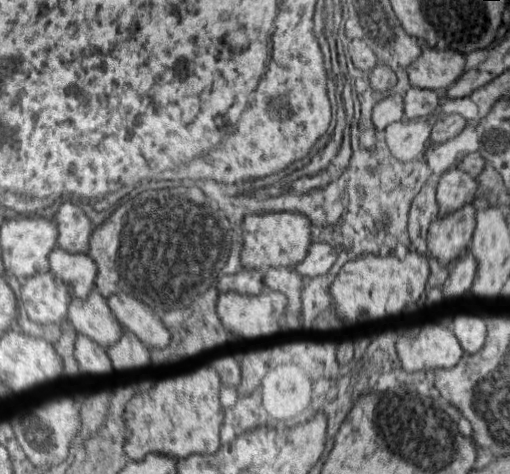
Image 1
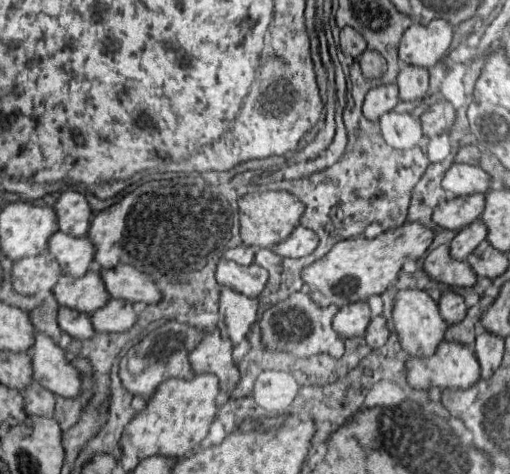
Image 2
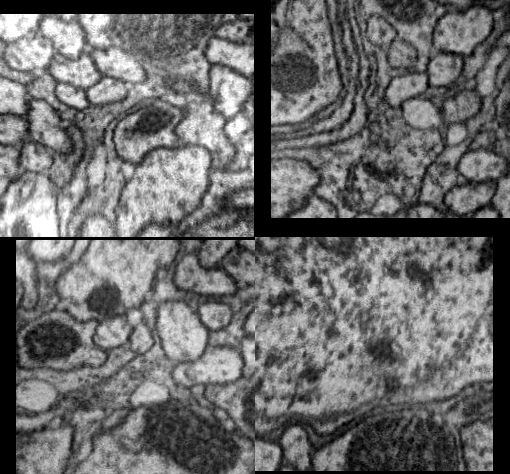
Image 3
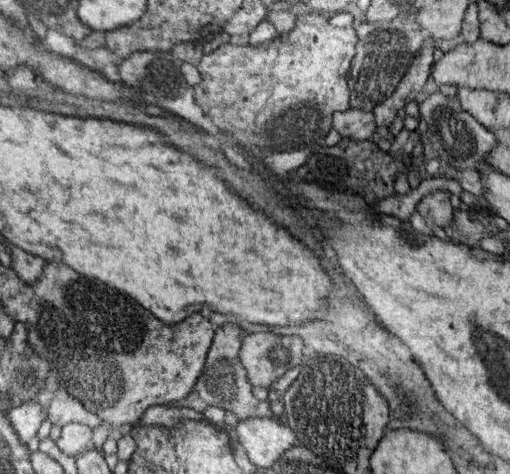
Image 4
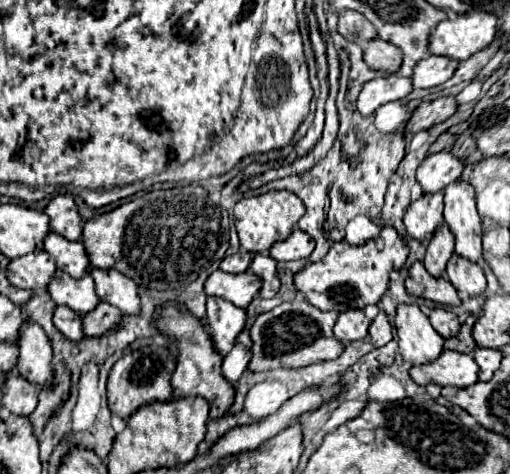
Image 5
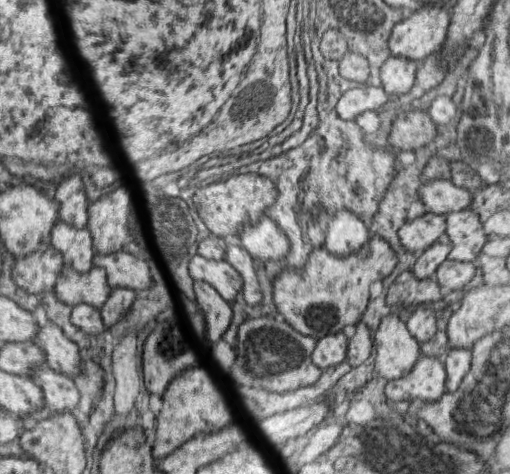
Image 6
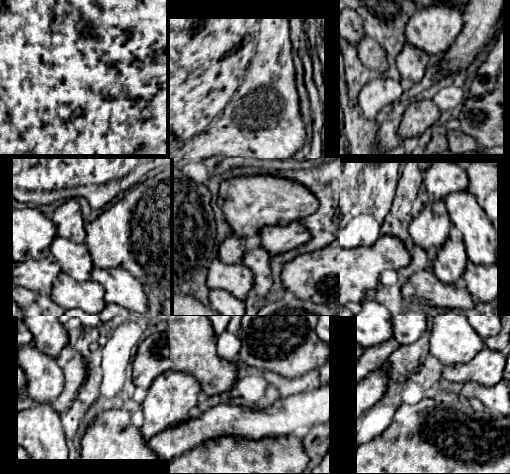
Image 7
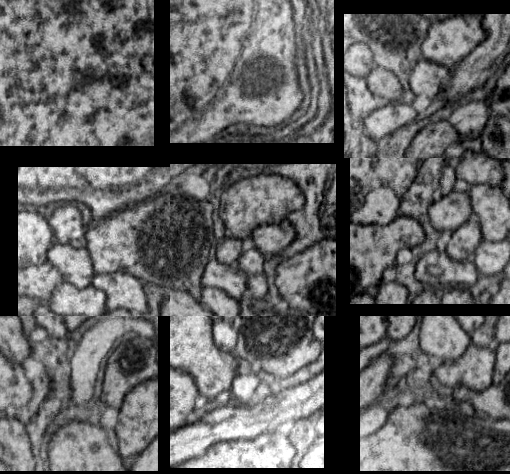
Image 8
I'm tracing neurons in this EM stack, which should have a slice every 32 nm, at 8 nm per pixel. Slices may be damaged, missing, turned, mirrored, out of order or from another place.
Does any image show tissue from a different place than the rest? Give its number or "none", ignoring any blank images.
4

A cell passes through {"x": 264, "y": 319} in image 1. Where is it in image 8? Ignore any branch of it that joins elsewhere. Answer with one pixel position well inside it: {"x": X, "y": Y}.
{"x": 230, "y": 279}

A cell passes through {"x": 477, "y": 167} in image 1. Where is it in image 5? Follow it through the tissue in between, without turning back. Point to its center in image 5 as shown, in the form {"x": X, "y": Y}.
{"x": 445, "y": 141}

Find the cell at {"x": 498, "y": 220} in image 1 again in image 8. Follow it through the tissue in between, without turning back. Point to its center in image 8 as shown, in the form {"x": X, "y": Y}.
{"x": 497, "y": 216}

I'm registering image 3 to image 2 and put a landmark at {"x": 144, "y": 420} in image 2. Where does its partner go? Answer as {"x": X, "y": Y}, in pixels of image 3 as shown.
{"x": 137, "y": 183}

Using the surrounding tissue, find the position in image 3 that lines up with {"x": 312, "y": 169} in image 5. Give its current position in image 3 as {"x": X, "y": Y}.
{"x": 333, "y": 143}

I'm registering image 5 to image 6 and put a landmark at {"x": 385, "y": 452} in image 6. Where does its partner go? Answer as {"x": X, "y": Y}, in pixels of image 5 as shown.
{"x": 416, "y": 429}

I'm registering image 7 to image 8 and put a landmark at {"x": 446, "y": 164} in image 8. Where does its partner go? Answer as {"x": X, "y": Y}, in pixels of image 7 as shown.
{"x": 419, "y": 178}

